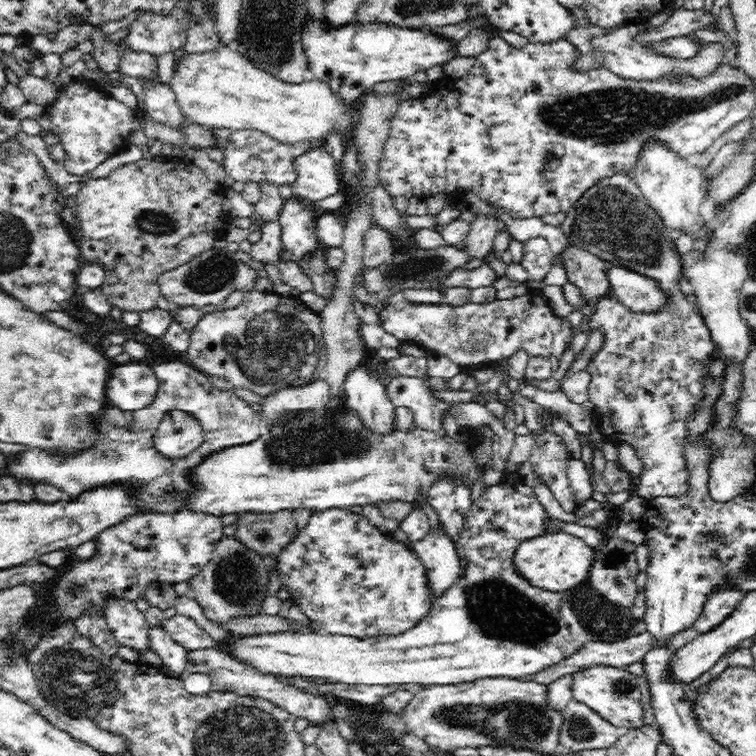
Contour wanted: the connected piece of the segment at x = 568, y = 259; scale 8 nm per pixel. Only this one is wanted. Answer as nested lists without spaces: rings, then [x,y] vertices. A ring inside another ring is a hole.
[[[572,247],[563,254],[570,283],[579,286],[588,303],[595,297],[609,296],[612,281],[609,270],[618,267],[614,262],[602,260],[587,250]]]

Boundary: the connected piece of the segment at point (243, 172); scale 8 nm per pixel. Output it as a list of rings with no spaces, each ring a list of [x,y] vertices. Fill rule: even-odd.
[[[235,130],[223,142],[223,153],[225,154],[224,170],[226,174],[236,182],[257,182],[259,186],[274,184],[279,186],[292,186],[298,181],[300,169],[297,168],[297,160],[314,149],[325,149],[325,139],[306,138],[288,142],[278,140],[263,130]]]

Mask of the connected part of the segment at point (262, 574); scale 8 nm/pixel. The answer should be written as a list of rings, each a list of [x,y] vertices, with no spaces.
[[[222,537],[215,546],[212,560],[202,567],[187,583],[194,592],[206,616],[217,624],[224,624],[232,616],[259,614],[258,604],[264,598],[270,580],[266,559],[248,549],[234,537]]]

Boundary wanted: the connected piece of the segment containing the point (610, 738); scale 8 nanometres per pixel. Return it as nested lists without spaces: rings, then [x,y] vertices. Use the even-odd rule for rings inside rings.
[[[575,698],[568,702],[561,715],[559,743],[578,753],[610,748],[628,731],[608,722],[600,713]]]

